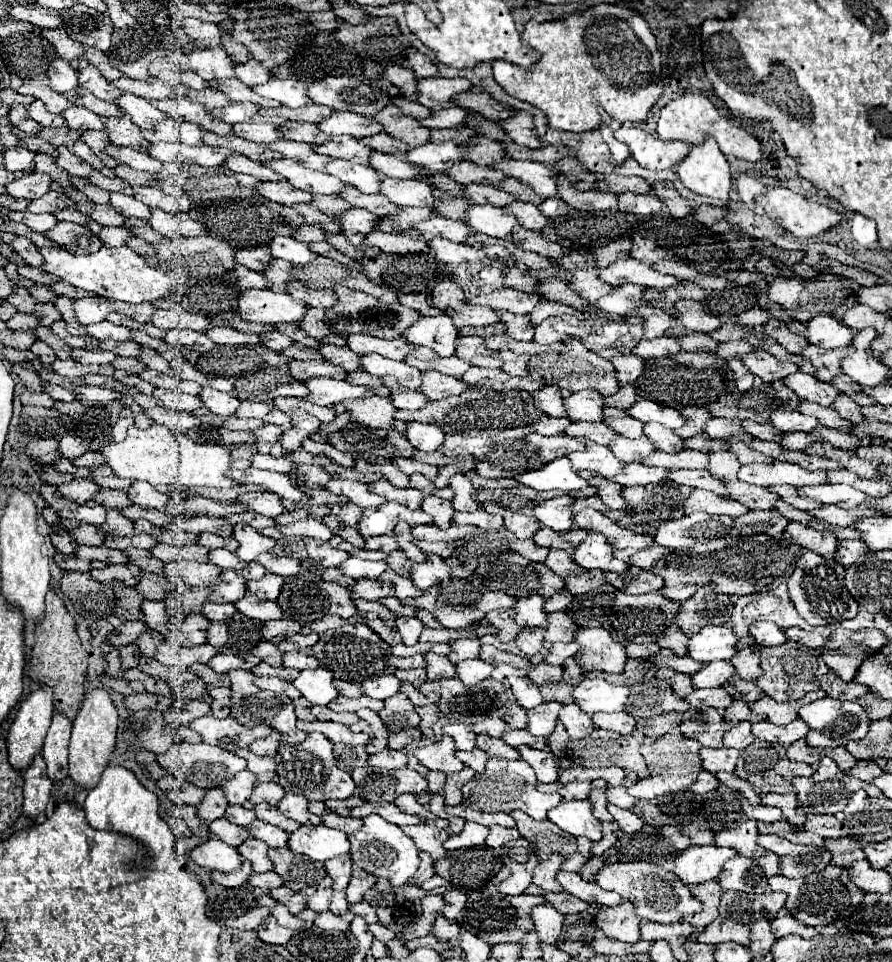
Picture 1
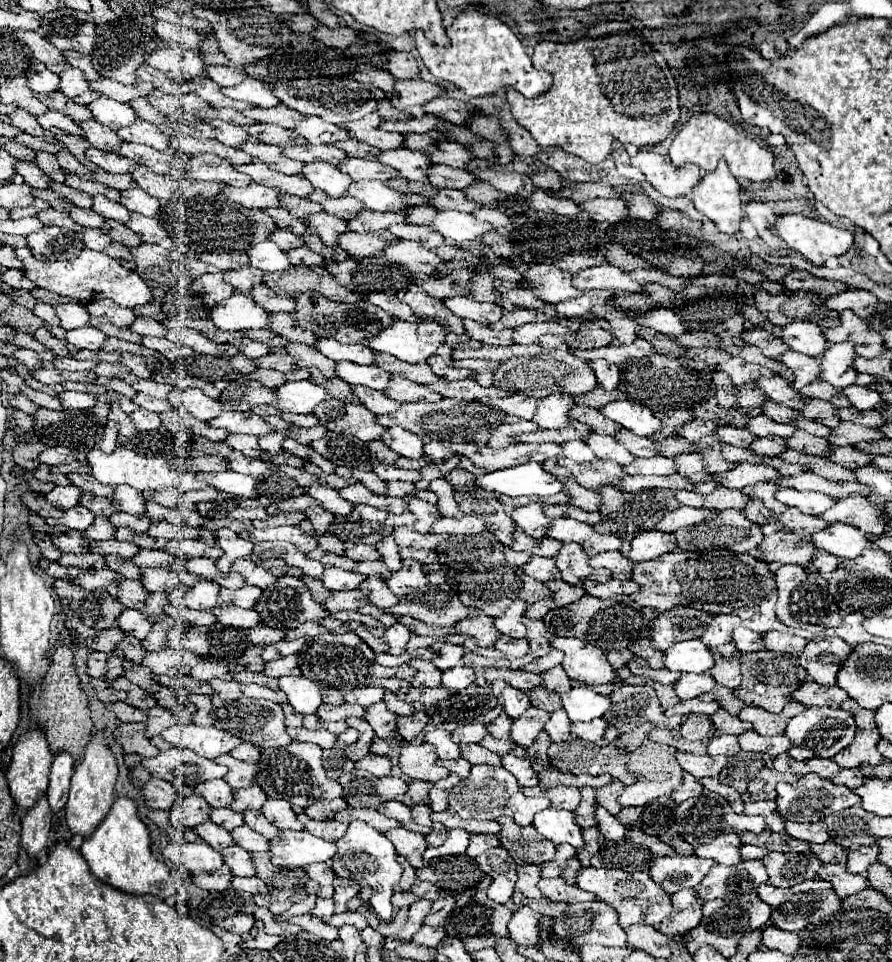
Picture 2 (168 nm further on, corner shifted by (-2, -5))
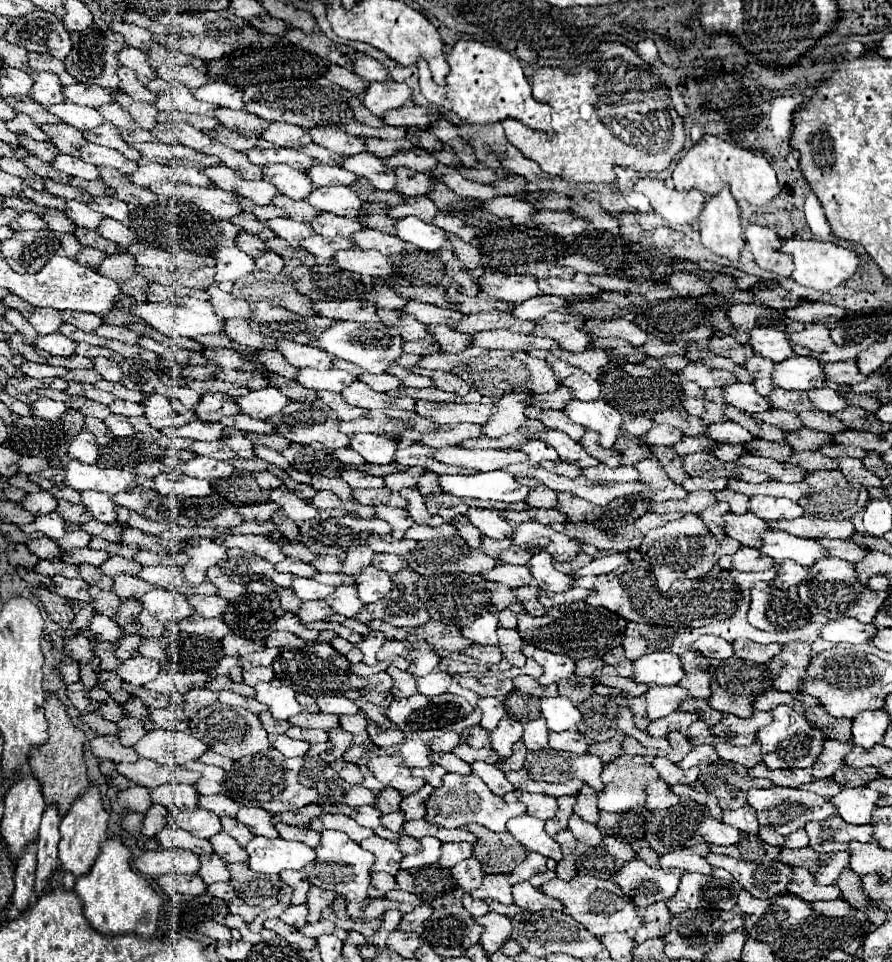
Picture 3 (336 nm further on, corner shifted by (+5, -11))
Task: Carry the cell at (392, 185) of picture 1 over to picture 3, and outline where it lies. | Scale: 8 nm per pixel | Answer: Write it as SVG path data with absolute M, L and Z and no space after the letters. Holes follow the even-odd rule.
M322 186L310 194L308 200L320 212L332 212L346 218L362 218L366 202L350 186Z

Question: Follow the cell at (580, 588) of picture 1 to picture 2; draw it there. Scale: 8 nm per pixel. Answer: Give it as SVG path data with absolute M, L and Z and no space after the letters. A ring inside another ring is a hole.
M549 580L549 582L545 582L545 584L547 584L547 588L553 592L551 598L555 600L555 606L557 606L557 608L563 608L563 606L571 604L571 602L579 600L579 598L585 594L583 588L571 586L571 584L563 582L563 580Z

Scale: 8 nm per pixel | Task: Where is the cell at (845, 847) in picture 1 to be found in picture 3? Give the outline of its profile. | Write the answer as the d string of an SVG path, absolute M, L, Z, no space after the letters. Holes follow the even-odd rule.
M810 846L808 848L802 848L802 850L782 850L780 856L778 856L782 862L790 864L790 866L802 866L802 868L808 868L810 872L818 870L820 866L820 854L814 852Z

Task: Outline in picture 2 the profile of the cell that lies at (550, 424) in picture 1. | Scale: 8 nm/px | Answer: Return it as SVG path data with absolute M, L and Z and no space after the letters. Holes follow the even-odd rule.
M508 416L502 418L497 426L493 426L491 438L489 438L489 442L485 446L491 448L505 447L516 443L514 439L515 435L535 432L535 430L537 430L537 424L533 424L533 422L517 416Z

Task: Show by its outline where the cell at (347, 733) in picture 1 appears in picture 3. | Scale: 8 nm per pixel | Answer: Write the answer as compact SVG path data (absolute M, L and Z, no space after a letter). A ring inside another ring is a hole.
M286 734L282 736L272 736L272 746L280 750L284 756L306 756L310 750L310 742L306 740L292 740Z

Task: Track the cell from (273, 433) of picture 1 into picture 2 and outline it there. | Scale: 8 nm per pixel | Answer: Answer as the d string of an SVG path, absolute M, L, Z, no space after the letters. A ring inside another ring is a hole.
M229 434L225 438L225 444L231 446L233 450L241 452L247 458L259 458L261 448L257 444L257 436L245 436L245 434Z

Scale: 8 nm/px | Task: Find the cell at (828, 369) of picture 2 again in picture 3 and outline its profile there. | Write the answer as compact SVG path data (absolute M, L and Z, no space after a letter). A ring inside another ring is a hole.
M792 356L776 364L774 370L774 384L784 390L812 390L822 388L826 384L824 364L810 356Z

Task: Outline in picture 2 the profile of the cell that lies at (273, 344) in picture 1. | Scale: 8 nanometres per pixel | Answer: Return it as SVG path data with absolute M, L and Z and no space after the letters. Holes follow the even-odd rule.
M241 338L239 340L239 352L245 354L247 358L261 358L263 354L269 354L271 348L267 344L261 344L261 342L255 342L249 338Z

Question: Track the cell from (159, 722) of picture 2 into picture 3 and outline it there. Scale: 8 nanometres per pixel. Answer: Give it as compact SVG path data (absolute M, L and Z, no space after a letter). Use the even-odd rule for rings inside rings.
M124 716L118 722L118 728L120 728L118 736L120 736L120 742L124 746L134 746L146 734L144 722L140 718L132 718L132 716Z

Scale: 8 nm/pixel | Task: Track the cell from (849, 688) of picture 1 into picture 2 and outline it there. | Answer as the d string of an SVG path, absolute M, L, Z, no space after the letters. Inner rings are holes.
M805 680L799 690L789 694L791 700L805 704L805 706L839 706L843 700L847 700L845 692L839 690L839 686L819 686L815 682Z

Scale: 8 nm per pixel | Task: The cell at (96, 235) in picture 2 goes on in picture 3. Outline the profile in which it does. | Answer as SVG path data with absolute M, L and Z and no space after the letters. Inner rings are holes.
M62 234L60 242L62 242L64 254L66 254L68 258L76 258L76 256L84 250L84 246L82 246L82 244L78 244L78 240L76 240L72 234Z

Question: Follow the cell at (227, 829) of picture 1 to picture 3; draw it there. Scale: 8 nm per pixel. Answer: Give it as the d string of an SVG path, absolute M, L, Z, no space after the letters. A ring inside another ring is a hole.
M164 828L156 834L158 842L162 848L184 848L184 850L190 850L190 852L196 852L198 856L202 854L212 854L214 848L210 844L210 840L202 840L202 838L196 838L192 836L190 832L182 830L182 828Z

